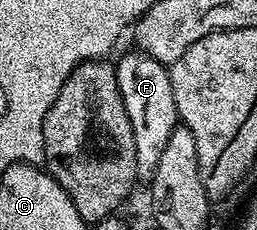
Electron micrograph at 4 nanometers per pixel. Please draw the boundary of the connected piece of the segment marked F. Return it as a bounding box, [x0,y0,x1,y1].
[115,50,178,181]

